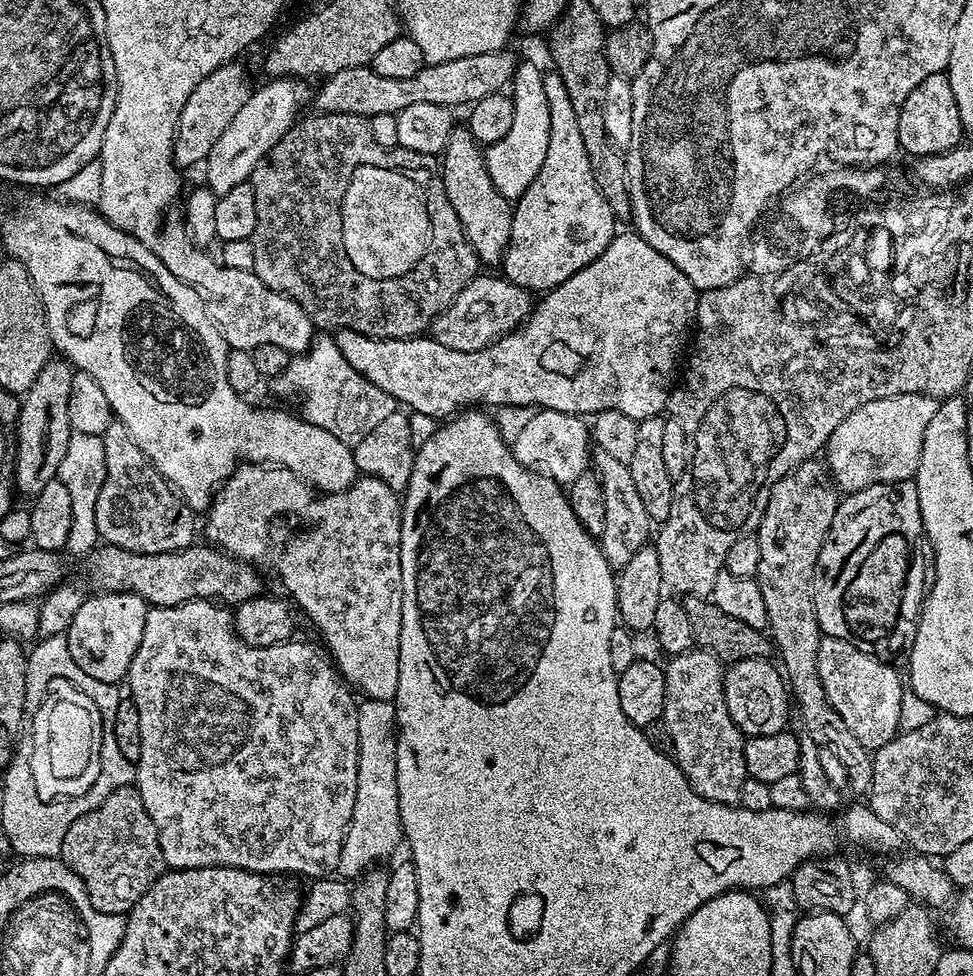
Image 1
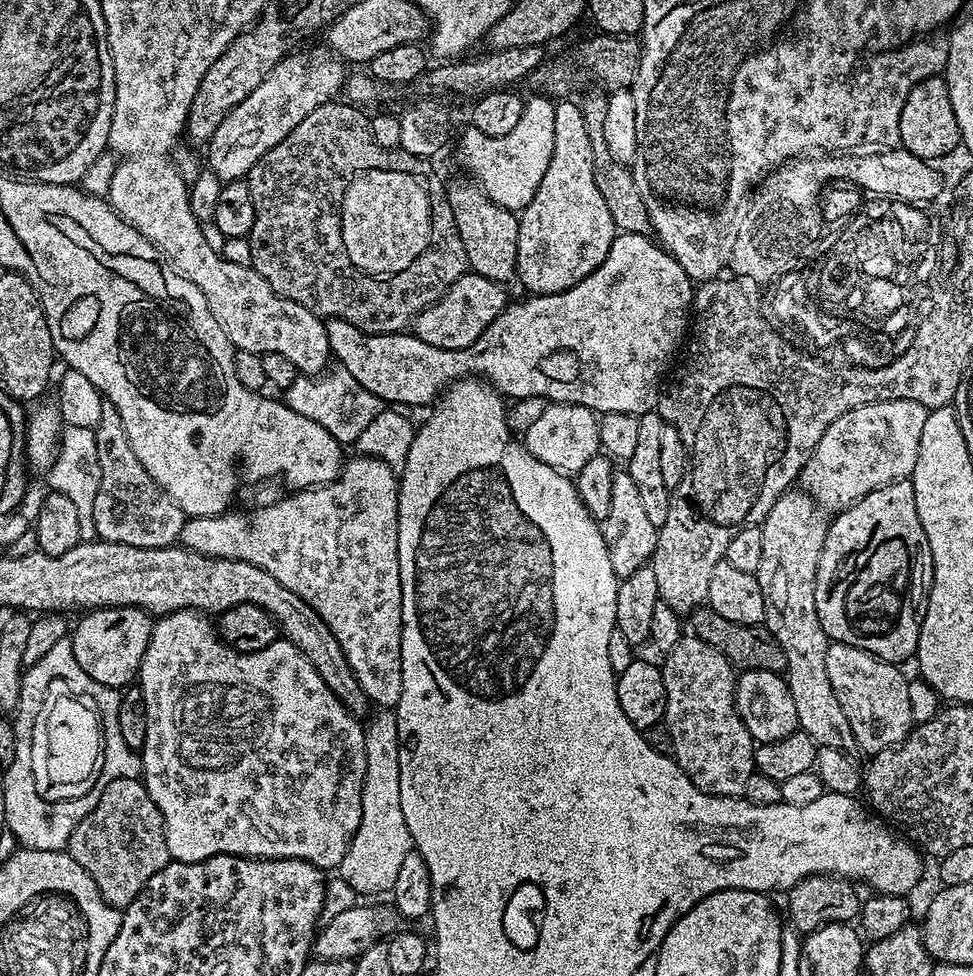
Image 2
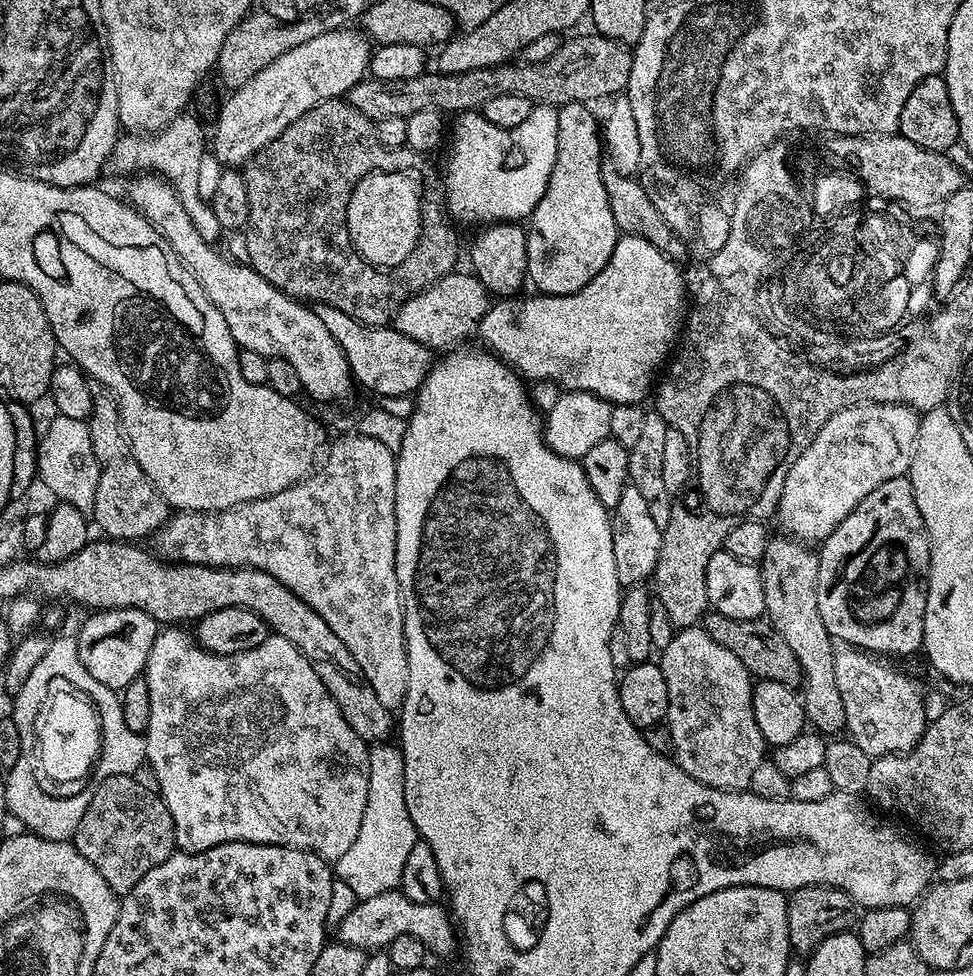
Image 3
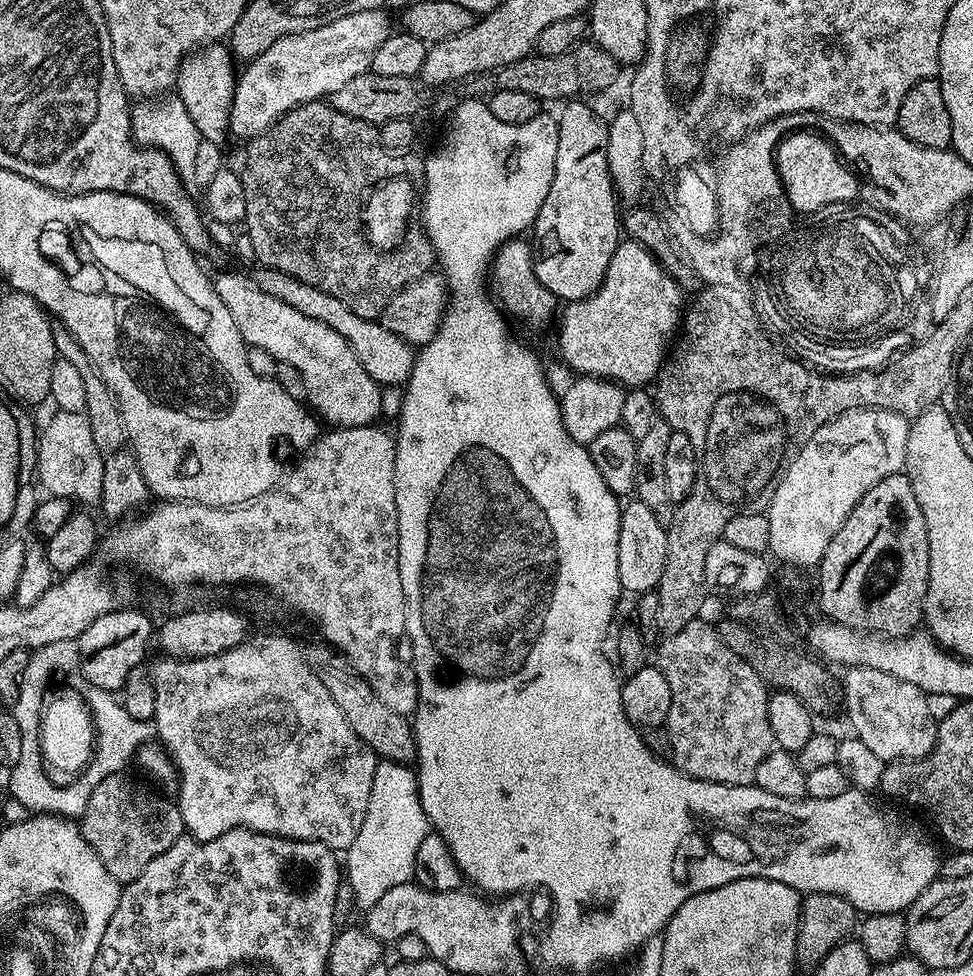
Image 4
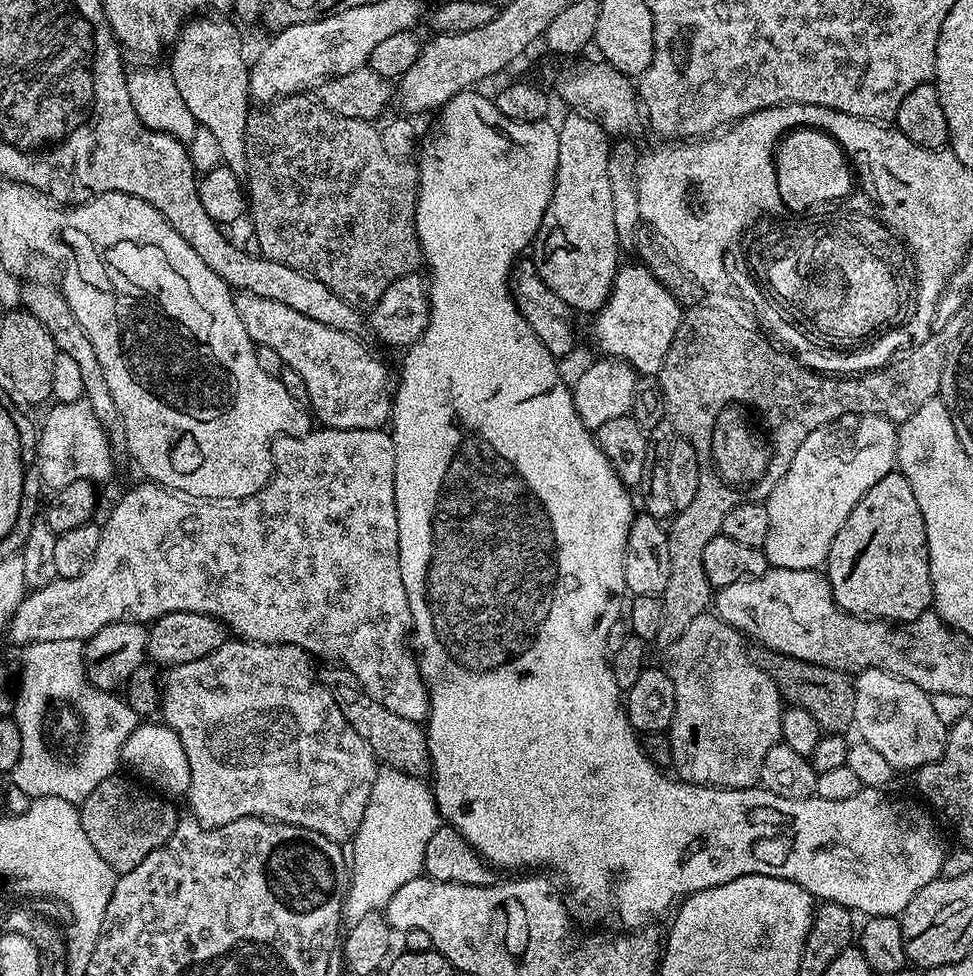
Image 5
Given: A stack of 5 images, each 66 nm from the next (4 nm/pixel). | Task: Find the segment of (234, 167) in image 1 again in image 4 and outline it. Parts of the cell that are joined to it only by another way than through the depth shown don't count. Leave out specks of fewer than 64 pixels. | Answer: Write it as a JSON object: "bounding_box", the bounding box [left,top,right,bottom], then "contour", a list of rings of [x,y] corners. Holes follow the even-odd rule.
{"bounding_box":[229,8,394,142],"contour":[[[375,8],[362,10],[358,14],[346,14],[346,18],[326,22],[326,26],[318,26],[309,32],[283,36],[278,42],[274,42],[274,46],[247,61],[243,65],[244,73],[242,70],[236,77],[236,89],[229,116],[231,135],[236,135],[241,142],[253,140],[256,136],[261,136],[272,124],[276,124],[290,110],[315,100],[331,98],[334,90],[346,86],[350,78],[358,78],[358,74],[369,71],[378,46],[382,46],[382,42],[386,42],[386,38],[394,31],[394,25],[388,21],[386,13],[384,8]]]}

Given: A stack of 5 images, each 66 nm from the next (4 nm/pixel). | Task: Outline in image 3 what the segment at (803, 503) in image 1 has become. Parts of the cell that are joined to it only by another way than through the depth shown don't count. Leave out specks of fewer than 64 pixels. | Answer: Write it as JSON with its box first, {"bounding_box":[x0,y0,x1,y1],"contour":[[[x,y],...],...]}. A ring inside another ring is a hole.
{"bounding_box":[762,534,845,734],"contour":[[[787,534],[773,535],[766,546],[762,561],[764,574],[764,611],[767,623],[790,646],[800,663],[802,673],[802,699],[807,723],[821,734],[841,731],[845,727],[842,710],[842,694],[838,694],[838,682],[834,678],[834,662],[837,649],[832,635],[818,614],[818,562],[819,555],[812,552],[807,543]]]}

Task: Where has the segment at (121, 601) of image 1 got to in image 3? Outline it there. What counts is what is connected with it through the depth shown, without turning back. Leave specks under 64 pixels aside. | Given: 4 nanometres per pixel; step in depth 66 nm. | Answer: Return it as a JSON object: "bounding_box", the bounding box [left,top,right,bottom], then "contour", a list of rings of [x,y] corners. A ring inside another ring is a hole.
{"bounding_box":[76,608,157,690],"contour":[[[105,608],[93,611],[89,616],[92,617],[81,626],[76,636],[82,666],[86,666],[102,686],[113,690],[123,690],[130,686],[130,682],[141,679],[150,658],[150,646],[156,641],[157,620],[133,608]]]}

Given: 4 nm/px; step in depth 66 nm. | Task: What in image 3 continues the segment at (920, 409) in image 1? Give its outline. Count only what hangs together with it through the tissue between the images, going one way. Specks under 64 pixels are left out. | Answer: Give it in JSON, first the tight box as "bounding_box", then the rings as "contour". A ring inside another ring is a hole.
{"bounding_box":[778,404,920,542],"contour":[[[852,404],[849,408],[838,410],[818,430],[814,442],[802,450],[802,458],[790,466],[790,474],[786,474],[784,484],[780,488],[778,517],[787,535],[801,542],[822,542],[836,527],[870,494],[870,490],[878,490],[882,482],[890,482],[890,478],[905,475],[912,461],[914,446],[918,438],[920,416],[916,409],[907,408],[904,404]]]}

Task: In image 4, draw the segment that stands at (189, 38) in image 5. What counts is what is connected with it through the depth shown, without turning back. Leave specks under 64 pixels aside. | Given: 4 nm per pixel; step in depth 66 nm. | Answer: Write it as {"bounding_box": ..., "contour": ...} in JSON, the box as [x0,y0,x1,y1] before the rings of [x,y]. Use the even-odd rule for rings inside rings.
{"bounding_box":[174,42,238,145],"contour":[[[220,42],[205,45],[185,57],[183,63],[180,64],[174,85],[176,95],[189,111],[201,139],[208,139],[219,145],[224,142],[224,136],[227,137],[230,132],[229,116],[238,75],[234,66],[236,66],[234,57],[227,45]]]}

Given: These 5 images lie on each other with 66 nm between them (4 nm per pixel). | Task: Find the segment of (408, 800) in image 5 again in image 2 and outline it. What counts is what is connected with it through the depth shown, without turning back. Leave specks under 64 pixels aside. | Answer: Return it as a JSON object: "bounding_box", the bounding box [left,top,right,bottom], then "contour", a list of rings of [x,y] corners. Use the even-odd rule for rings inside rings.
{"bounding_box":[338,710,414,898],"contour":[[[380,710],[377,711],[377,716],[373,715],[371,719],[367,721],[364,729],[364,741],[366,742],[366,778],[364,779],[364,785],[362,786],[362,818],[358,822],[358,830],[354,834],[354,838],[350,842],[350,846],[346,850],[346,858],[342,858],[338,869],[338,875],[349,884],[356,892],[361,892],[361,897],[372,898],[375,892],[384,892],[384,894],[391,893],[394,886],[394,878],[398,878],[398,870],[402,867],[402,861],[406,859],[406,854],[410,854],[414,850],[412,842],[412,835],[410,830],[406,826],[406,817],[402,815],[402,786],[398,782],[398,754],[400,753],[400,743],[398,742],[398,726],[396,725],[396,713],[392,710]]]}

